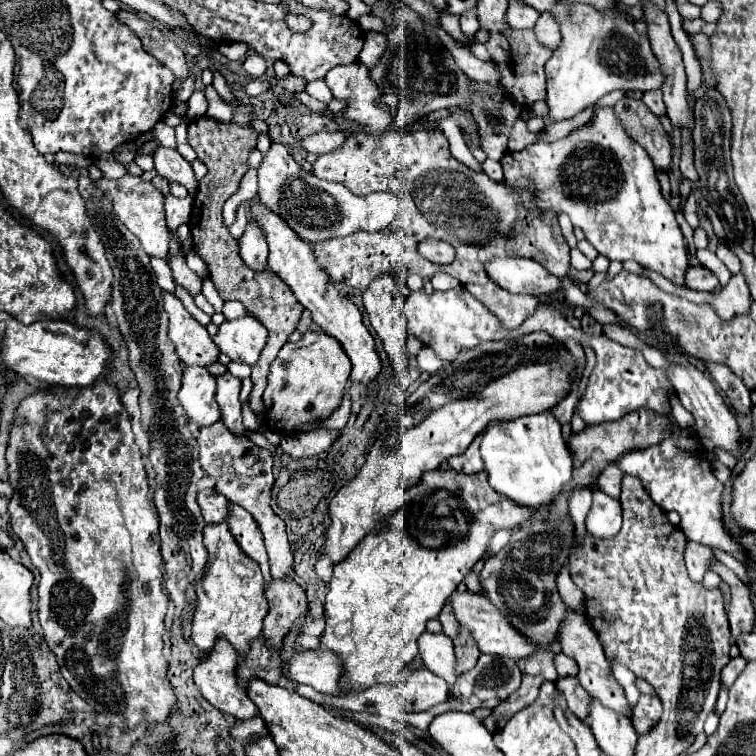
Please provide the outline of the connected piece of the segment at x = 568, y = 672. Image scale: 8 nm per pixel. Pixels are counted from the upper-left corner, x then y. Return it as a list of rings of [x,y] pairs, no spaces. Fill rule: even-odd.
[[[559,652],[555,656],[555,668],[557,668],[559,676],[575,676],[577,674],[577,662],[569,660],[563,652]]]

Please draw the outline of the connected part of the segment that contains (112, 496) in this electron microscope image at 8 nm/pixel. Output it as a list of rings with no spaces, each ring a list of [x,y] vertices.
[[[103,378],[95,380],[95,384],[85,388],[63,388],[51,386],[37,390],[25,396],[17,410],[15,418],[9,428],[9,444],[5,452],[5,460],[9,466],[9,484],[13,488],[13,496],[9,500],[9,514],[11,514],[11,530],[23,542],[25,552],[29,554],[33,566],[39,570],[39,584],[37,584],[37,612],[39,624],[45,634],[45,642],[49,650],[55,654],[57,664],[61,668],[63,678],[73,688],[75,694],[83,696],[91,702],[97,714],[109,720],[109,726],[117,726],[123,734],[129,734],[139,724],[165,724],[167,718],[177,710],[177,698],[173,688],[167,680],[167,660],[163,658],[165,648],[165,612],[169,606],[169,598],[163,592],[163,572],[161,572],[161,536],[159,536],[159,514],[153,510],[149,500],[149,476],[143,462],[143,454],[135,444],[135,436],[131,430],[131,418],[119,398],[119,388],[115,384],[105,382]]]

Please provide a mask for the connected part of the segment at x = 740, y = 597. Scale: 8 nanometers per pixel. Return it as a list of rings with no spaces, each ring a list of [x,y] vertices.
[[[715,558],[711,560],[711,570],[717,572],[721,580],[725,580],[731,586],[731,604],[729,604],[727,618],[731,626],[731,636],[733,640],[737,640],[741,634],[751,632],[755,626],[755,608],[749,598],[749,588],[745,588],[745,584],[737,578],[733,570],[729,570],[723,562]]]

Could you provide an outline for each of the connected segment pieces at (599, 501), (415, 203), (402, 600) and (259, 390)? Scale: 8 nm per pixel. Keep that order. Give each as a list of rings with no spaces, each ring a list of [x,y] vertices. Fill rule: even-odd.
[[[605,492],[593,494],[593,506],[587,514],[587,532],[595,538],[609,540],[621,530],[621,504]]]
[[[395,130],[381,136],[381,144],[373,144],[363,132],[351,134],[345,144],[329,154],[317,156],[313,162],[313,174],[323,180],[339,182],[357,196],[371,192],[393,192],[401,200],[401,214],[379,232],[357,230],[345,238],[323,240],[311,244],[319,266],[329,274],[333,282],[343,282],[351,288],[365,290],[375,274],[385,270],[397,272],[397,262],[405,268],[419,256],[417,244],[425,238],[445,240],[455,246],[457,256],[449,266],[429,264],[427,280],[435,272],[447,272],[455,276],[481,304],[485,304],[499,320],[503,328],[521,326],[539,306],[539,299],[530,295],[509,294],[489,280],[485,274],[485,260],[491,256],[525,256],[537,260],[555,276],[567,276],[569,272],[569,246],[561,236],[555,216],[543,212],[531,212],[517,204],[517,196],[505,182],[495,182],[483,172],[473,172],[463,162],[453,158],[449,142],[441,130],[411,130],[399,136]],[[379,166],[397,166],[393,170],[379,172]]]
[[[433,470],[425,472],[421,482],[407,492],[407,502],[401,512],[391,518],[391,530],[379,534],[367,534],[349,556],[333,568],[329,592],[325,596],[327,626],[321,640],[323,648],[329,648],[341,658],[341,690],[363,692],[375,684],[395,686],[405,676],[405,668],[417,658],[417,638],[425,632],[425,624],[439,618],[445,602],[485,554],[493,534],[499,528],[517,528],[529,518],[529,510],[513,504],[513,500],[493,492],[489,488],[485,472],[473,476],[461,476],[461,472]]]
[[[199,116],[189,122],[187,126],[187,144],[197,152],[197,158],[207,166],[207,176],[199,180],[199,188],[195,194],[195,206],[193,206],[193,218],[189,222],[191,238],[193,238],[193,252],[201,256],[201,260],[209,268],[209,276],[223,300],[239,300],[247,306],[247,312],[257,318],[267,330],[269,336],[267,344],[261,353],[261,358],[251,368],[251,380],[253,390],[249,394],[249,406],[253,412],[263,410],[263,390],[267,384],[269,364],[275,360],[279,348],[287,342],[287,336],[297,328],[297,322],[301,318],[303,306],[293,296],[291,288],[271,270],[255,272],[239,256],[237,240],[229,234],[227,226],[223,224],[221,208],[227,198],[231,198],[239,190],[239,182],[243,174],[247,172],[247,154],[257,142],[257,132],[251,128],[241,128],[237,124],[223,124],[217,122],[211,116]]]

